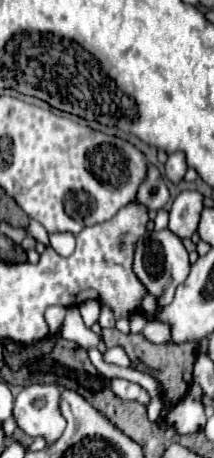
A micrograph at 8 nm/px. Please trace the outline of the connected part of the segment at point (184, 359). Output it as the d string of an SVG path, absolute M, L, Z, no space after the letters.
M104 328L102 340L104 340L106 348L122 346L138 370L152 374L152 376L168 374L168 378L158 378L164 384L164 398L162 400L166 404L176 404L188 392L188 386L192 384L192 366L196 362L196 348L198 348L196 342L188 340L182 344L160 344L158 346L158 344L152 344L150 340L146 340L144 334L122 334L118 328Z

